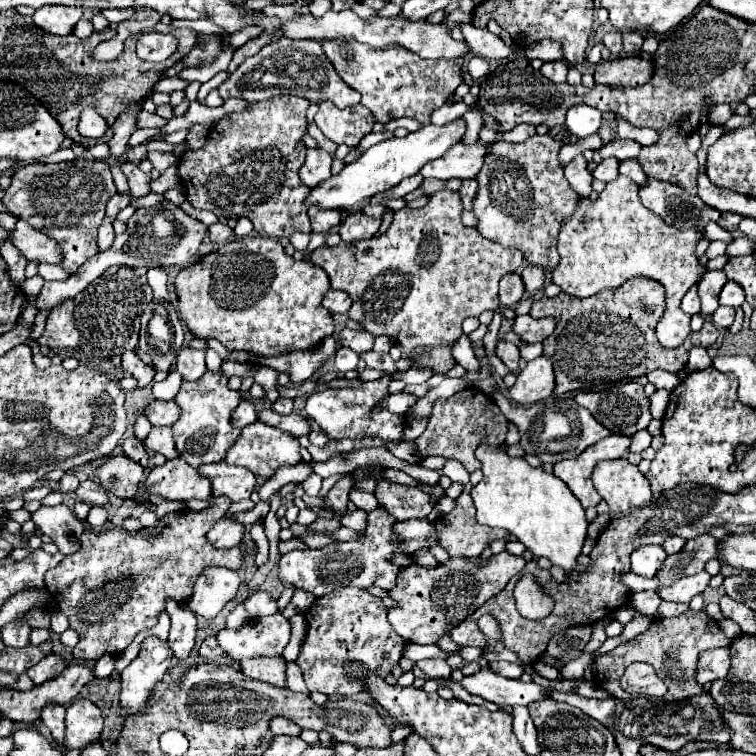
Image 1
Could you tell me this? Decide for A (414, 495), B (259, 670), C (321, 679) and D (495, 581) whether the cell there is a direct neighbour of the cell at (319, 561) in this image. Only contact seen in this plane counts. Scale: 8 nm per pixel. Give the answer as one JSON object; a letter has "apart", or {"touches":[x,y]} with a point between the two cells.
{"A":{"touches":[388,512]},"B":"apart","C":{"touches":[342,588]},"D":{"touches":[395,580]}}

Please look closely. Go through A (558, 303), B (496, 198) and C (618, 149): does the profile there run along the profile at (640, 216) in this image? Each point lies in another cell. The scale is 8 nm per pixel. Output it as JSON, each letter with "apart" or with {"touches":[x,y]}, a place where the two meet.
{"A":{"touches":[623,283]},"B":{"touches":[559,232]},"C":"apart"}

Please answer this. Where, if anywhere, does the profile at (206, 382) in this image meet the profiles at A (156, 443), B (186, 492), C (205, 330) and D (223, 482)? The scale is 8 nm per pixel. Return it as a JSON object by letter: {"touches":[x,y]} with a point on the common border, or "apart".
{"A":{"touches":[174,441]},"B":{"touches":[187,463]},"C":"apart","D":{"touches":[210,463]}}

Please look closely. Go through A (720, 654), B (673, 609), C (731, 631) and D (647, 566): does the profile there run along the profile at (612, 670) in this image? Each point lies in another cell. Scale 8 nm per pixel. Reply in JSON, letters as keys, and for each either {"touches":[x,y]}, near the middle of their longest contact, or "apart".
{"A":{"touches":[698,658]},"B":{"touches":[673,616]},"C":{"touches":[723,632]},"D":"apart"}

